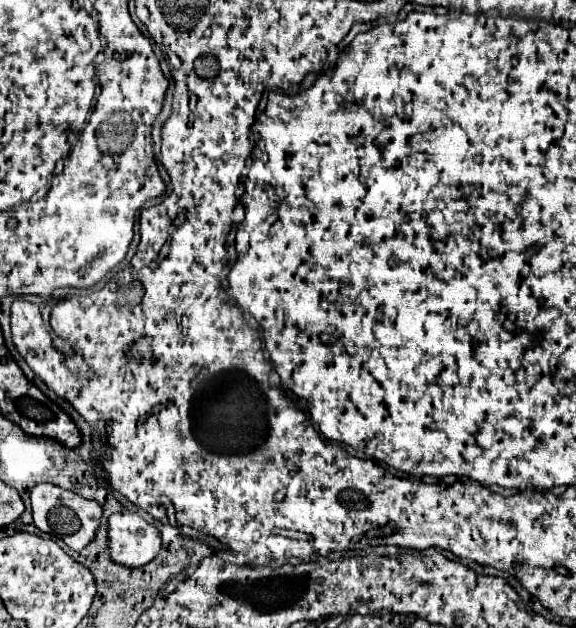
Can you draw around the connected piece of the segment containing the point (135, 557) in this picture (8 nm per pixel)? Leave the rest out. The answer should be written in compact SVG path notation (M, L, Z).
M120 511L108 517L108 549L116 565L144 567L160 551L160 531L138 513Z

